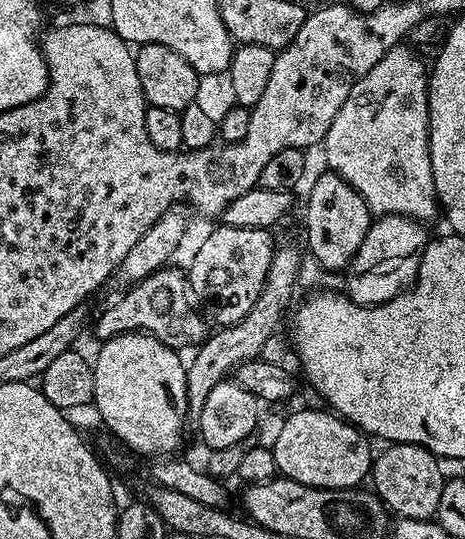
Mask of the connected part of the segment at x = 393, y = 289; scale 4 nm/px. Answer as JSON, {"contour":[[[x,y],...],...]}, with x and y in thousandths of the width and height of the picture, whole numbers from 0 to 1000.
{"contour":[[[817,401],[800,406],[794,434],[776,449],[776,464],[742,501],[742,547],[763,564],[824,564],[843,557],[890,521],[901,488],[923,451],[908,414],[882,401]]]}

